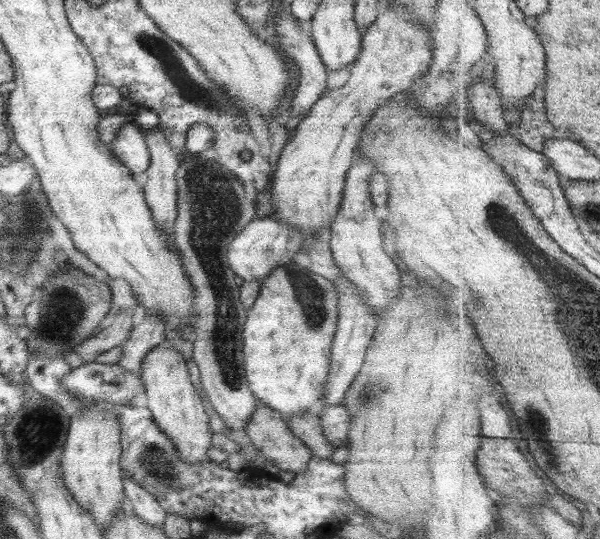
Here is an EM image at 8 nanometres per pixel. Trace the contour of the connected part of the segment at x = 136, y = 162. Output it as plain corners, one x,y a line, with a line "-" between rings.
132,121
120,125
116,139
107,145
115,158
131,173
138,183
144,181
149,166
149,153
144,142
143,131

